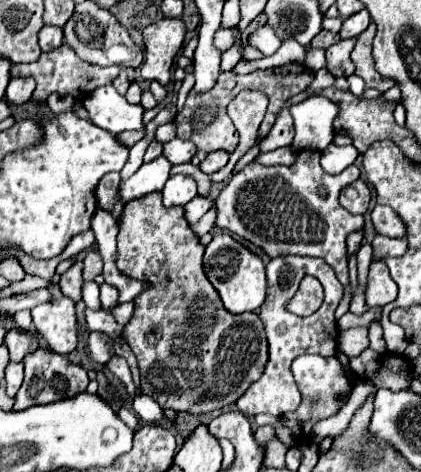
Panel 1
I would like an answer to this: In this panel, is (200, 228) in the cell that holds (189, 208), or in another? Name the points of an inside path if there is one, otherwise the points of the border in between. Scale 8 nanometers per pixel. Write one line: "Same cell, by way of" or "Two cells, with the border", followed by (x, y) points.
Two cells, with the border (191, 226), (198, 223), (198, 221), (200, 221), (200, 219), (204, 217), (204, 215), (210, 210), (210, 207), (212, 207), (212, 205), (215, 203)

